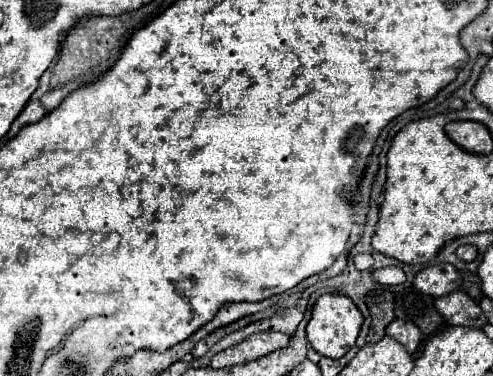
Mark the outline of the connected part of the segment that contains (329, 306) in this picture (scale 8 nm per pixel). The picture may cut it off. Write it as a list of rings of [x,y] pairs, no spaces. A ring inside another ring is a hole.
[[[323,294],[313,306],[311,320],[307,324],[307,340],[311,342],[315,352],[319,352],[327,358],[341,358],[355,344],[361,324],[363,324],[363,316],[347,296],[343,296],[343,294]]]

